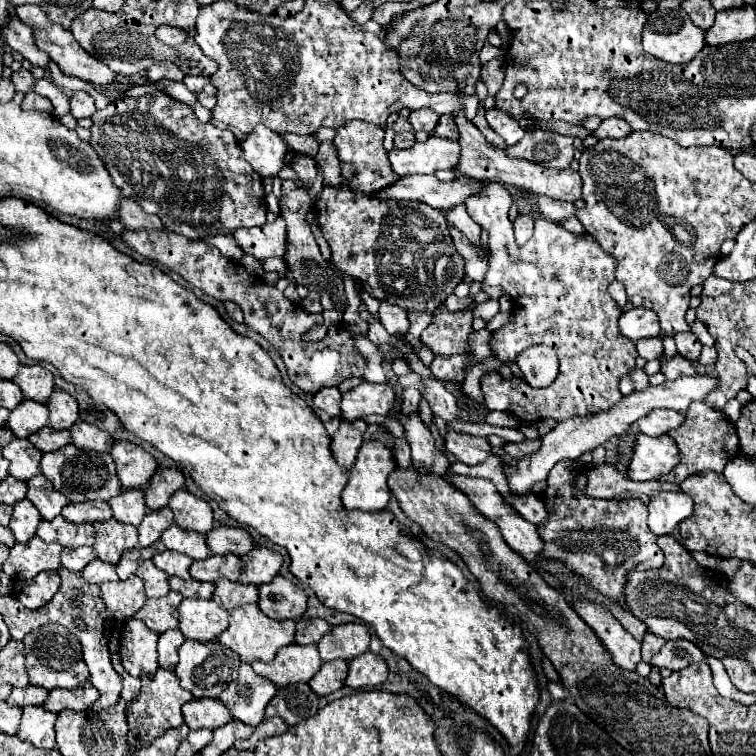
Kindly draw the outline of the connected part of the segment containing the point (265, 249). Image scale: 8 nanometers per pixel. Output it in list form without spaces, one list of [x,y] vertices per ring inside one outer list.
[[[277,216],[273,224],[265,224],[263,228],[239,228],[235,234],[237,244],[245,250],[245,254],[255,256],[257,260],[269,256],[283,256],[287,250],[287,226],[283,218]]]

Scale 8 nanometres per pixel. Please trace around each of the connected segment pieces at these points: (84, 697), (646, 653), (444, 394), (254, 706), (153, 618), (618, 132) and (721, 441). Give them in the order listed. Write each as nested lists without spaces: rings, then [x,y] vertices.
[[[87,682],[75,690],[51,690],[43,708],[55,714],[63,710],[87,710],[95,700],[99,700],[99,692],[91,682]]]
[[[647,632],[641,644],[643,644],[643,660],[651,666],[651,658],[661,650],[661,646],[665,644],[665,640],[661,636],[655,636],[655,634]]]
[[[431,376],[431,378],[421,378],[423,384],[425,384],[425,392],[423,392],[423,398],[429,402],[433,414],[441,416],[447,424],[449,422],[457,422],[459,420],[459,406],[457,406],[457,400],[455,396],[445,388],[445,384]]]
[[[241,664],[239,678],[227,686],[219,700],[229,708],[235,720],[257,726],[265,718],[265,706],[275,696],[277,686],[253,672],[249,664]]]
[[[173,590],[163,598],[149,598],[145,602],[145,606],[135,614],[135,618],[145,622],[147,628],[151,628],[159,634],[165,630],[177,628],[179,626],[177,606],[181,600],[183,600],[183,596],[179,596],[179,592],[173,592]]]
[[[607,118],[607,120],[603,120],[601,122],[601,126],[593,132],[593,136],[595,138],[615,138],[615,140],[619,140],[619,138],[623,138],[623,136],[629,136],[633,130],[631,130],[631,126],[625,122],[625,120],[621,120],[621,118]]]
[[[703,402],[691,404],[691,408],[687,412],[687,420],[677,430],[671,432],[671,438],[679,446],[681,464],[675,468],[675,472],[665,476],[665,480],[669,480],[669,482],[683,482],[687,476],[691,476],[695,472],[707,472],[707,470],[723,472],[725,464],[731,462],[735,458],[735,454],[739,454],[739,438],[737,438],[733,424],[727,422],[725,414],[721,410],[713,410],[713,408],[705,406]]]

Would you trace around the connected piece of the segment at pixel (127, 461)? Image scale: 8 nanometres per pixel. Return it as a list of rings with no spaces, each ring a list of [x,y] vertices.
[[[117,440],[111,448],[111,458],[117,464],[117,476],[123,488],[137,488],[147,484],[157,470],[157,460],[141,446],[129,440]]]

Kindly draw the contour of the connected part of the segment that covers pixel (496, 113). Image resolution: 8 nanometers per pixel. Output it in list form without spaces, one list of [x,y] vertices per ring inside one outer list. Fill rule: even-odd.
[[[491,108],[491,128],[511,146],[511,144],[517,144],[523,136],[525,136],[525,130],[519,128],[519,124],[505,112],[501,110],[495,110]]]

